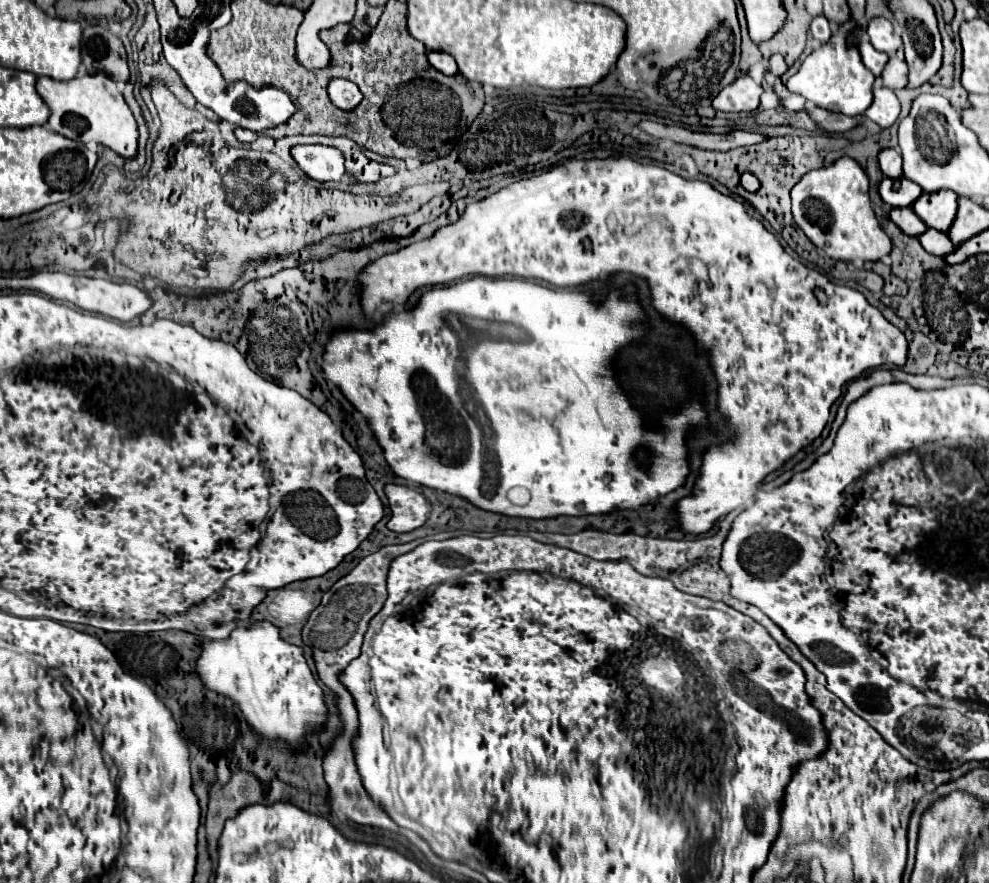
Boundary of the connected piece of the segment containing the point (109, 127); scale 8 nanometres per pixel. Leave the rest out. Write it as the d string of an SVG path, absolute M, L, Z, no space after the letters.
M85 74L67 82L43 76L37 80L37 92L51 108L51 118L47 122L47 128L51 128L53 132L79 142L93 140L97 144L115 150L119 156L127 160L137 156L137 140L139 140L137 122L125 98L121 96L121 92L117 90L115 82L109 76Z

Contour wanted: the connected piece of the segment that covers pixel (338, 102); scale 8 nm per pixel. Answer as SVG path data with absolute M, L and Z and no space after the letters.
M333 78L329 82L329 98L341 110L355 110L363 100L363 94L357 88L357 84L345 78Z

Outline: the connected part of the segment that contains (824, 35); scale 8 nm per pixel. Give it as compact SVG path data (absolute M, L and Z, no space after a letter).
M817 16L811 22L811 34L813 38L817 38L819 42L827 42L831 38L831 26L829 20L825 16Z

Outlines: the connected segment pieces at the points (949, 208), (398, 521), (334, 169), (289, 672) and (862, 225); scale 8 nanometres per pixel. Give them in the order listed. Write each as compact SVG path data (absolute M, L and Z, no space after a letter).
M951 190L921 194L915 200L913 210L929 228L947 232L957 214L957 194Z
M389 484L385 488L385 494L387 494L389 506L391 506L391 520L387 522L389 530L411 532L425 524L431 506L423 498L423 494L411 490L407 486L397 486L397 484Z
M299 144L291 148L291 156L309 178L319 182L339 182L345 172L343 152L331 146Z
M239 622L239 628L227 640L207 640L197 660L197 674L209 690L229 696L239 704L247 722L265 738L303 744L307 734L319 732L325 724L323 690L305 664L303 650L283 642L279 628L271 622Z
M844 156L827 168L819 168L819 170L813 170L811 174L805 174L805 178L799 180L791 190L791 200L793 200L793 216L797 226L817 248L825 250L829 258L877 262L891 252L891 240L881 230L869 202L869 178L854 159Z

